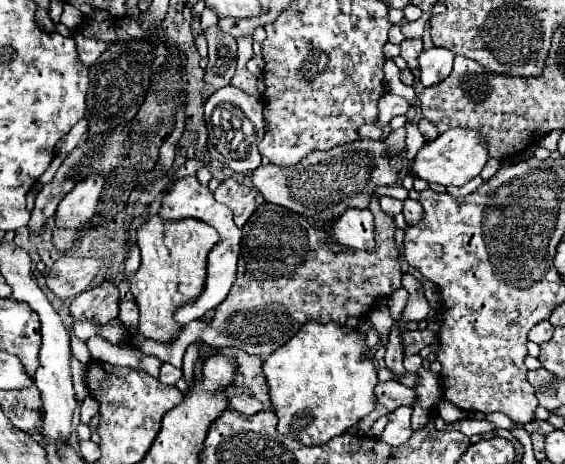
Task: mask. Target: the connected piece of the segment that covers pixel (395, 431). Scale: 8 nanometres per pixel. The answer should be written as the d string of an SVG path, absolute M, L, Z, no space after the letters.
M398 407L396 411L390 413L388 417L388 425L382 431L382 441L398 447L402 443L406 443L412 435L412 427L410 427L410 415L412 415L412 407Z

